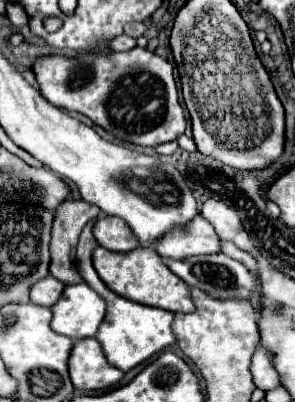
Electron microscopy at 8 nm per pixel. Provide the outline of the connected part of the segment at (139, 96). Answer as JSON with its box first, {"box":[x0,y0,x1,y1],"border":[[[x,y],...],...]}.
{"box":[33,47,187,147],"border":[[[135,47],[111,55],[83,53],[79,59],[45,57],[33,65],[33,73],[49,103],[87,115],[93,123],[123,141],[157,147],[177,139],[187,127],[187,117],[177,95],[173,65],[149,49]]]}

